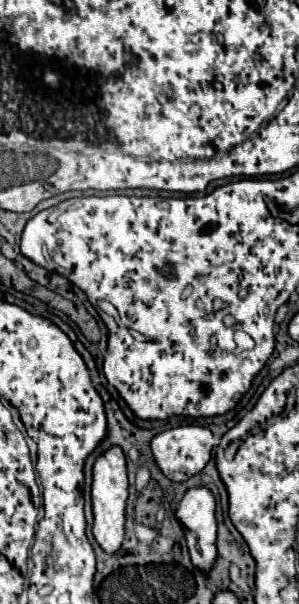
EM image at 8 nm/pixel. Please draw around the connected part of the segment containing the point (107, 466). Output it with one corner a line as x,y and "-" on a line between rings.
110,447
94,463
92,479
92,507
94,507
94,527
92,533
100,547
108,553
116,553
124,541
124,509
128,499
128,477
126,477
126,457
120,447

